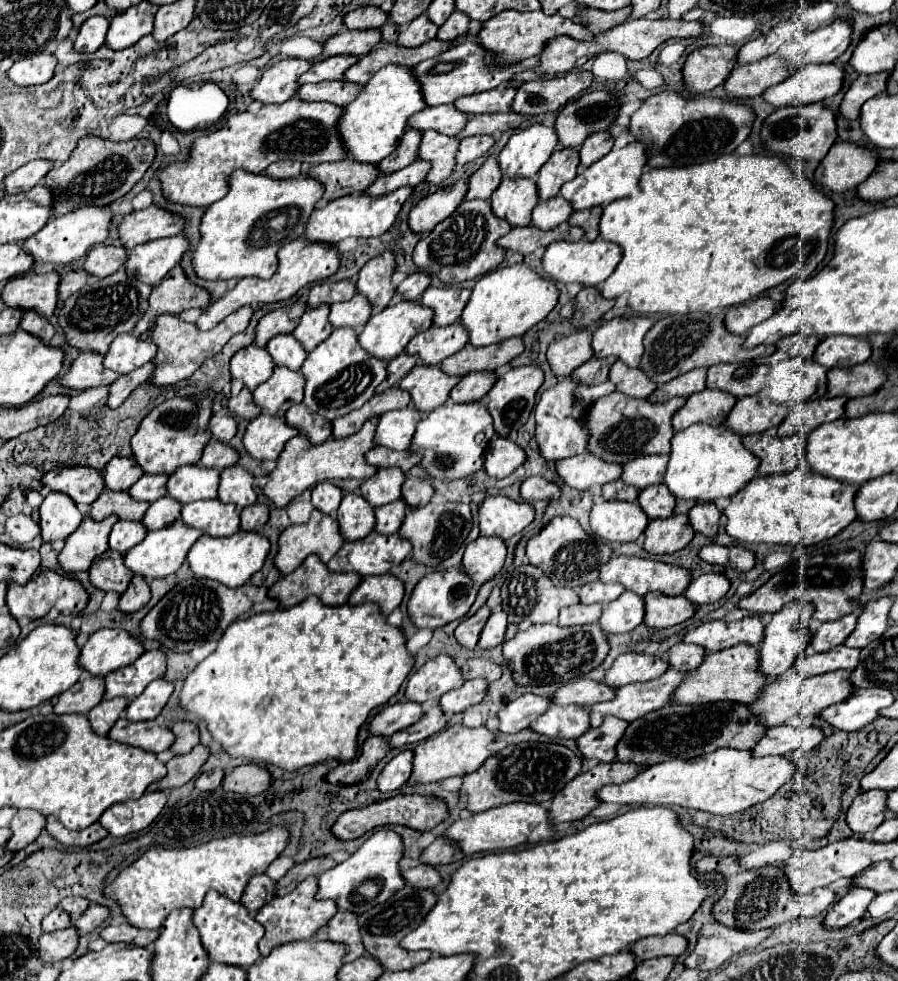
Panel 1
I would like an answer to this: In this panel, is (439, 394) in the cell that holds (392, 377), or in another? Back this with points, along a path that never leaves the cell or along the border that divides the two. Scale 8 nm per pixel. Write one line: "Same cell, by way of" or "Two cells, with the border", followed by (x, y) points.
Two cells, with the border (399, 385), (399, 382), (419, 362)

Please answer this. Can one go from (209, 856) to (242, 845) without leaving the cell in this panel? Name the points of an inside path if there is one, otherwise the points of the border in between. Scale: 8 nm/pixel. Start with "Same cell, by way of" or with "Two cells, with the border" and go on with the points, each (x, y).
Same cell, by way of (243, 848)

